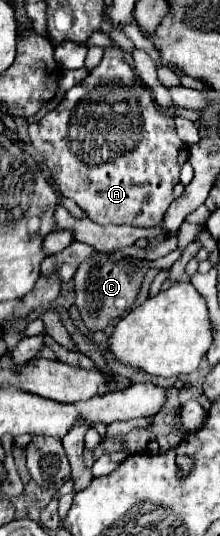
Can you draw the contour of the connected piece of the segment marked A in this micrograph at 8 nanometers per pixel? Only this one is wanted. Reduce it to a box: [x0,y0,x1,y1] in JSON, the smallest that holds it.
[28,43,188,227]

